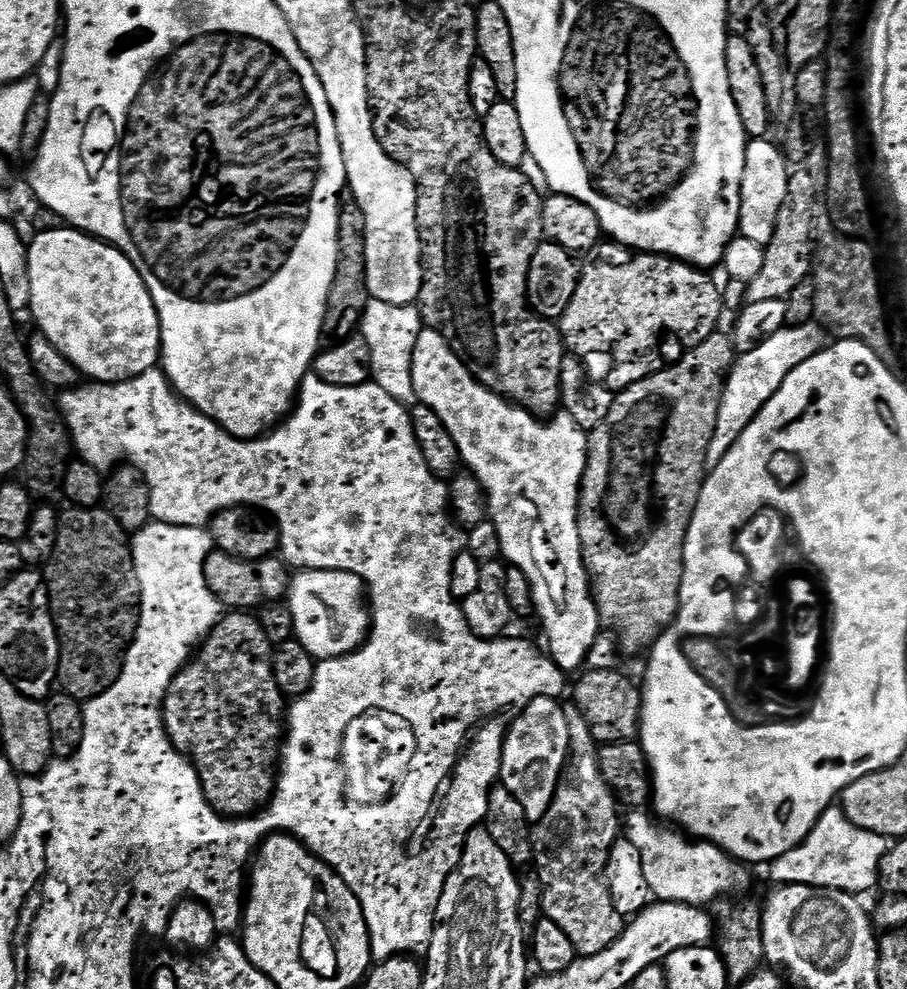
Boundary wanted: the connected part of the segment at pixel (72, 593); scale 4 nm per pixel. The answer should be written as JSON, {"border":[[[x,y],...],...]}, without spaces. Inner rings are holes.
{"border":[[[77,506],[69,507],[69,512],[59,517],[59,528],[57,530],[57,544],[54,546],[53,554],[46,563],[46,583],[48,586],[48,607],[52,610],[52,621],[56,623],[56,633],[60,639],[60,661],[56,678],[59,687],[75,700],[87,702],[110,690],[118,678],[118,674],[124,665],[124,656],[128,652],[128,647],[132,644],[133,638],[136,637],[136,627],[140,621],[140,583],[136,577],[136,567],[132,561],[132,546],[130,543],[129,533],[114,518],[114,514],[108,511],[107,507],[99,506],[94,508],[81,508]]]}

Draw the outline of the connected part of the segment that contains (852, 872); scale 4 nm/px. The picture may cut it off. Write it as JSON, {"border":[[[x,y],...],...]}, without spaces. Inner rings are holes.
{"border":[[[839,806],[827,808],[818,818],[814,830],[794,850],[772,861],[770,871],[777,885],[805,884],[815,888],[837,888],[843,892],[861,894],[877,887],[880,863],[890,844],[885,837],[854,824]]]}

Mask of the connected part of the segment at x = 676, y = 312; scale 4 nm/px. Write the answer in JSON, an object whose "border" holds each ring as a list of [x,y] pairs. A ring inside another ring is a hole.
{"border":[[[601,242],[601,243],[597,244],[596,247],[592,249],[592,251],[590,253],[590,258],[588,258],[588,259],[592,259],[592,260],[588,260],[586,262],[583,261],[582,271],[580,273],[580,281],[578,282],[578,290],[574,290],[574,298],[570,298],[570,306],[566,306],[564,315],[561,316],[558,321],[558,327],[559,327],[561,336],[563,336],[563,338],[564,338],[564,347],[565,347],[565,349],[567,349],[567,351],[569,353],[571,353],[571,355],[579,357],[579,358],[586,358],[586,356],[597,356],[597,358],[600,360],[608,359],[608,373],[606,373],[605,376],[602,377],[602,383],[612,393],[621,392],[623,390],[623,388],[628,388],[631,384],[633,384],[634,382],[638,382],[642,378],[646,378],[647,376],[653,376],[654,373],[660,372],[663,370],[664,367],[666,367],[666,359],[664,360],[663,354],[660,353],[660,347],[663,346],[664,339],[666,339],[667,336],[673,336],[673,338],[676,339],[677,342],[681,344],[681,346],[682,346],[681,349],[687,350],[689,348],[693,348],[694,346],[698,346],[706,338],[710,338],[710,334],[712,332],[717,331],[719,324],[716,324],[716,323],[718,323],[720,320],[720,311],[723,310],[724,304],[722,301],[720,301],[719,286],[716,285],[715,282],[712,281],[710,277],[708,277],[711,275],[709,275],[709,273],[707,271],[701,270],[683,260],[673,260],[672,257],[670,257],[670,256],[658,256],[658,255],[655,255],[650,252],[637,252],[631,248],[626,248],[626,247],[624,247],[624,245],[618,244],[615,242]]]}

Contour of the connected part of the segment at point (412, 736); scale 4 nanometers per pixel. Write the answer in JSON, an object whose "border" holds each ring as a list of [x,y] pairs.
{"border":[[[379,710],[350,722],[343,740],[341,763],[357,803],[375,804],[387,799],[404,780],[416,756],[416,732],[404,716]]]}

